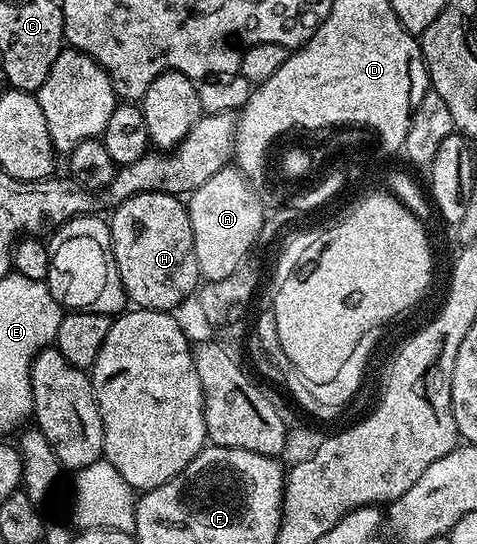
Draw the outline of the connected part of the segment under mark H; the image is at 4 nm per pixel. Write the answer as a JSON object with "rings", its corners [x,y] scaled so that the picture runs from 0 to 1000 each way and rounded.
{"rings":[[[310,349],[302,357],[281,357],[260,366],[237,382],[239,395],[226,401],[231,452],[239,458],[239,483],[256,528],[264,531],[266,550],[283,564],[302,570],[363,572],[363,563],[377,561],[398,539],[398,546],[409,539],[419,518],[392,373],[379,362],[348,357],[340,349]]]}

